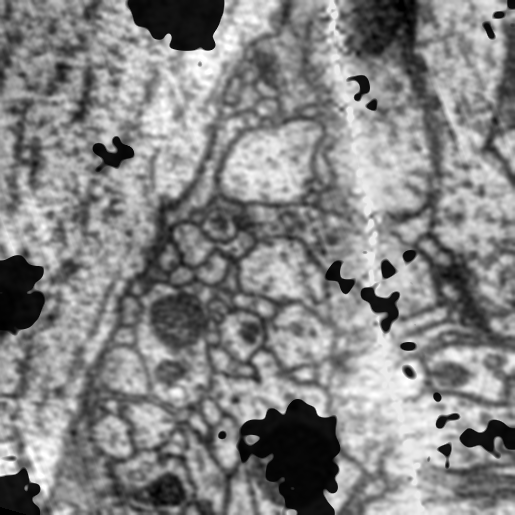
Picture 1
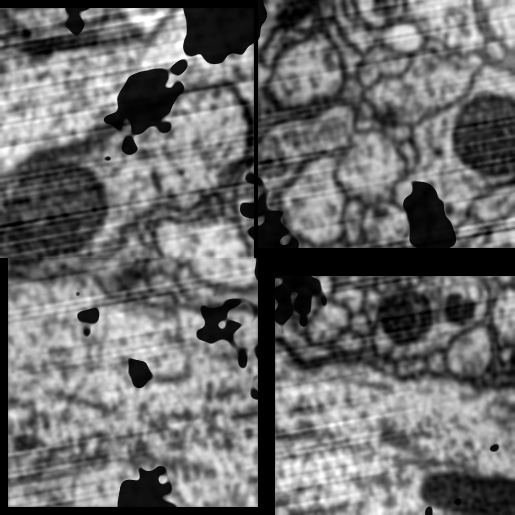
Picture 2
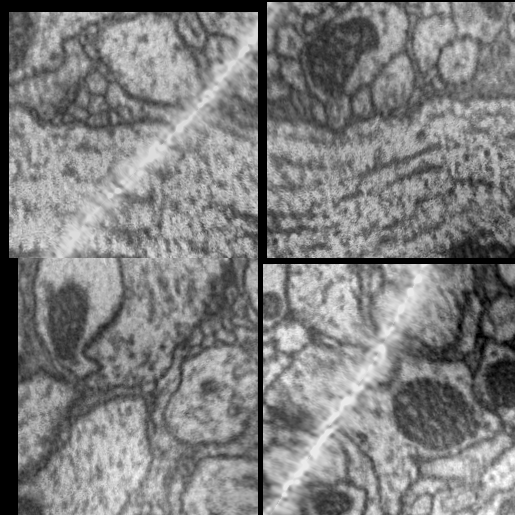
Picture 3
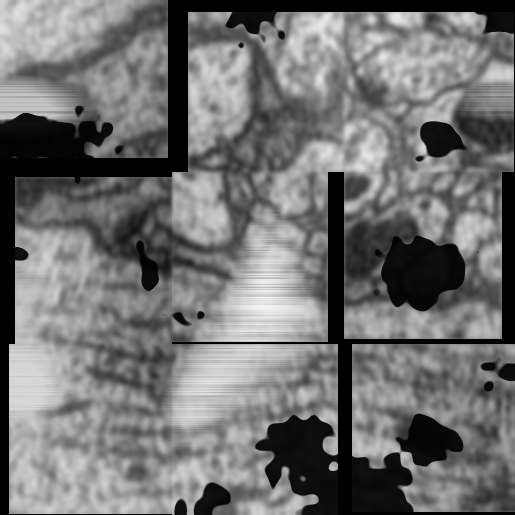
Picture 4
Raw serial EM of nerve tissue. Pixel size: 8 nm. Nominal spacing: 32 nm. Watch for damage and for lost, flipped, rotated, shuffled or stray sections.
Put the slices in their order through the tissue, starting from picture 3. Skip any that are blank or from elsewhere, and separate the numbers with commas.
3, 4, 1, 2

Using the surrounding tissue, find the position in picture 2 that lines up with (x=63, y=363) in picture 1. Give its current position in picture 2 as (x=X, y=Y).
(x=479, y=412)

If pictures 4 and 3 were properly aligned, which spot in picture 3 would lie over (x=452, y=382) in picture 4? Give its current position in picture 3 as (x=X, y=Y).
(x=407, y=179)

